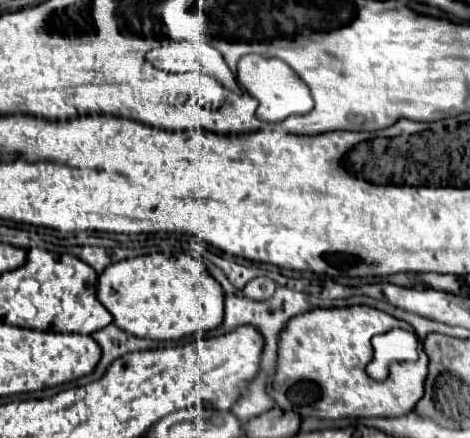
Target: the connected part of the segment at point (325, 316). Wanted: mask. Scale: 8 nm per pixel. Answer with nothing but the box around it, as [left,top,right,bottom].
[266,305,428,421]

